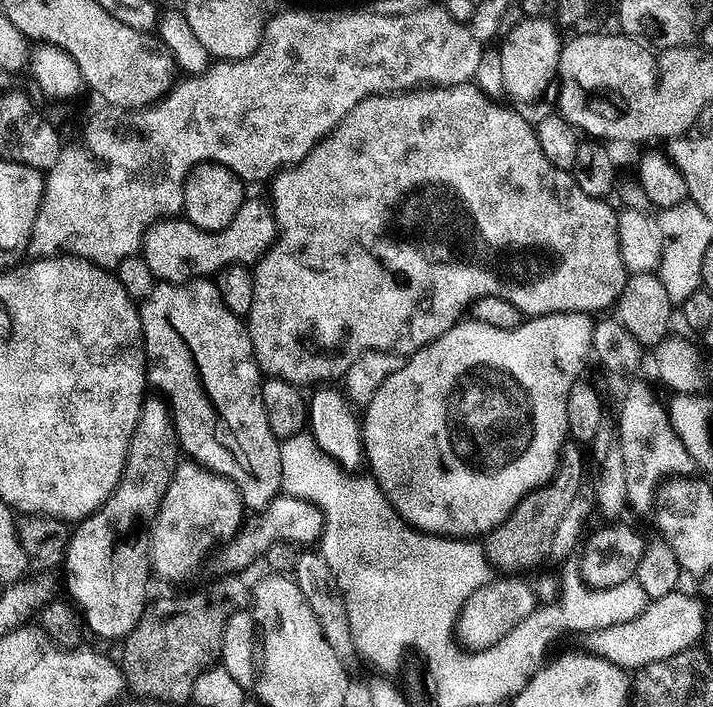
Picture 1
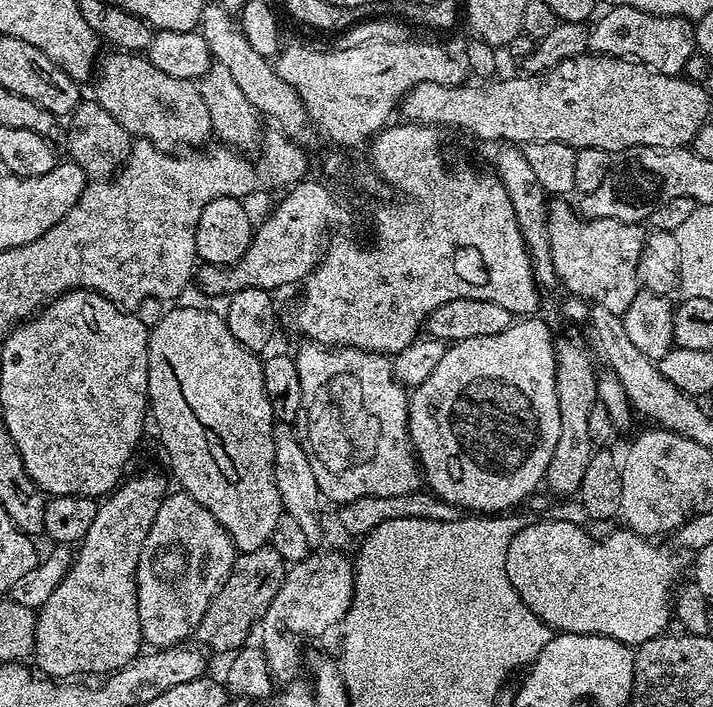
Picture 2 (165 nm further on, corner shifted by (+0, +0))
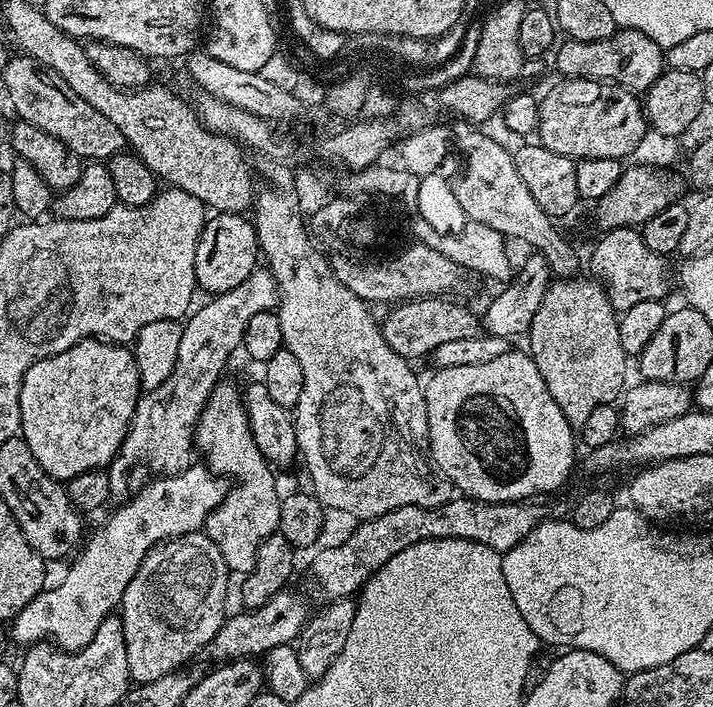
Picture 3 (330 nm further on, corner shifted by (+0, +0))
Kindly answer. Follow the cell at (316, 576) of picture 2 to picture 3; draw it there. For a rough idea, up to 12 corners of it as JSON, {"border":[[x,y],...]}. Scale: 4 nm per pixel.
{"border":[[454,498],[398,506],[321,547],[312,576],[329,601],[355,597],[394,554],[438,538],[503,554],[569,501]]}

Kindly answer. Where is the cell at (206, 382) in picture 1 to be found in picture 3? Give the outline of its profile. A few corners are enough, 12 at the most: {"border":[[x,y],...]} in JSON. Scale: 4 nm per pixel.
{"border":[[228,378],[194,448],[236,483],[206,518],[229,573],[252,571],[279,529],[277,473]]}

